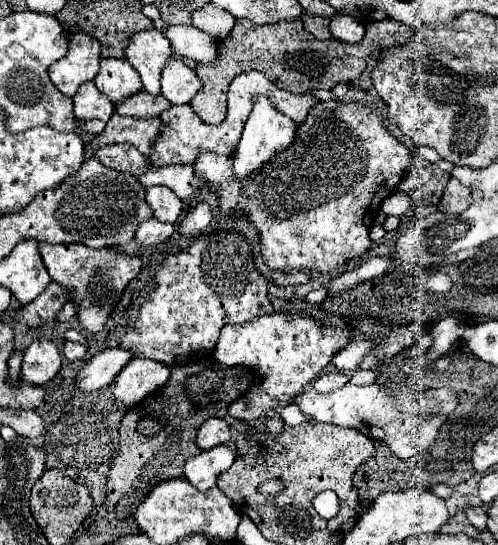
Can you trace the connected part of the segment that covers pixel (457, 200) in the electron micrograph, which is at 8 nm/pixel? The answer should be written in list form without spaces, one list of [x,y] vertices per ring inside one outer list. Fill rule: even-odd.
[[[451,178],[445,186],[445,192],[443,192],[443,198],[439,202],[438,209],[452,214],[461,214],[469,204],[475,201],[474,196],[475,192],[473,190],[463,186],[459,180]],[[469,194],[473,194],[473,196],[469,196]]]

